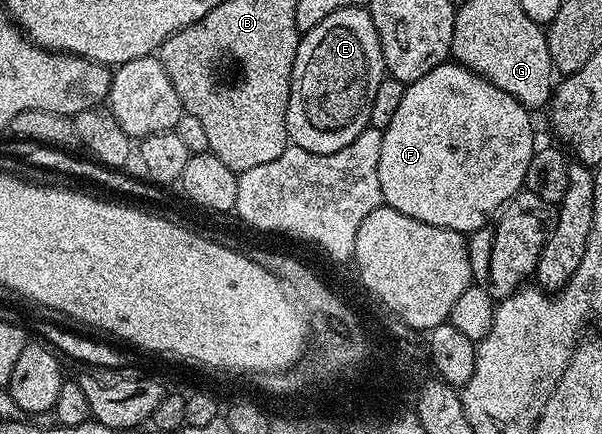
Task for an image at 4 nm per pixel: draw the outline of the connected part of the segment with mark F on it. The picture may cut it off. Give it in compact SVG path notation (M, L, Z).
M453 60L441 62L432 72L406 86L392 124L382 131L378 175L383 203L396 212L404 212L404 216L412 216L412 220L467 236L486 225L487 229L502 207L526 185L528 164L532 164L536 149L530 118L531 111L508 92L496 88L496 84Z

